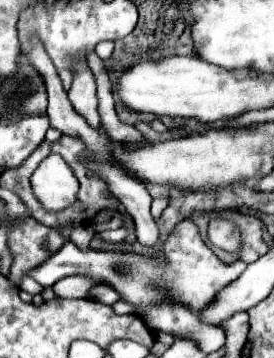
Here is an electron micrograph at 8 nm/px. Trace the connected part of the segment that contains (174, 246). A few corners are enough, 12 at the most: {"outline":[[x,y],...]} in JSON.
{"outline":[[192,220],[162,254],[80,250],[66,242],[30,274],[112,286],[146,312],[168,298],[198,314],[247,263],[224,264]]}

